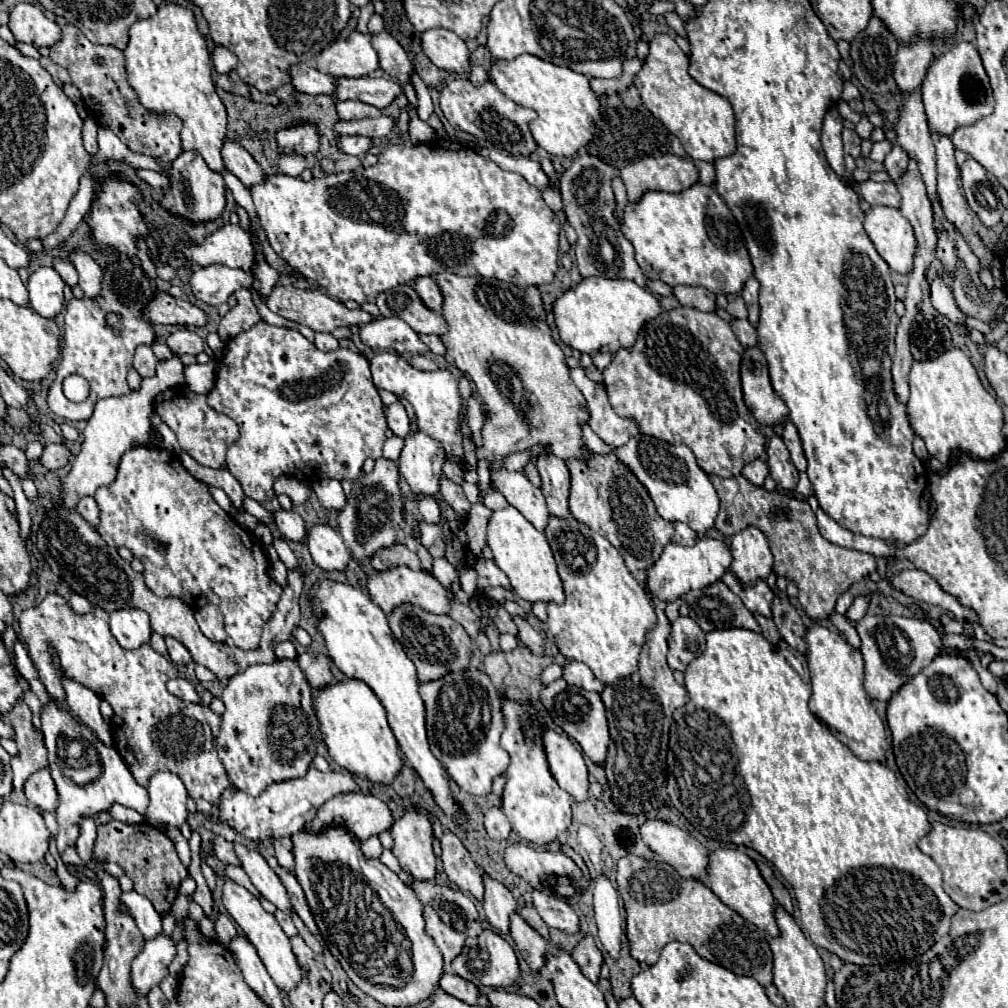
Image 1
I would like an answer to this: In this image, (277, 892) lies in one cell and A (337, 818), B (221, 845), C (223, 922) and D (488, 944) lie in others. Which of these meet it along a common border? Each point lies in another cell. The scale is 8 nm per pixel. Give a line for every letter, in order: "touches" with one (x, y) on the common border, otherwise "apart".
A: apart
B: touches (237, 855)
C: apart
D: apart

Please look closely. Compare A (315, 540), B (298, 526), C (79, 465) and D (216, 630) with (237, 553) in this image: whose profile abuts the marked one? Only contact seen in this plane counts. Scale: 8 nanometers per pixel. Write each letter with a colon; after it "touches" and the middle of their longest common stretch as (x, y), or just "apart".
A: apart
B: apart
C: touches (118, 466)
D: touches (222, 615)

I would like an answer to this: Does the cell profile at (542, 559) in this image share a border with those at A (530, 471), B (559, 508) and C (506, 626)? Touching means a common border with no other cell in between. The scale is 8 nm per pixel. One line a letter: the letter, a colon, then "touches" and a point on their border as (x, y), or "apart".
A: apart
B: apart
C: apart

